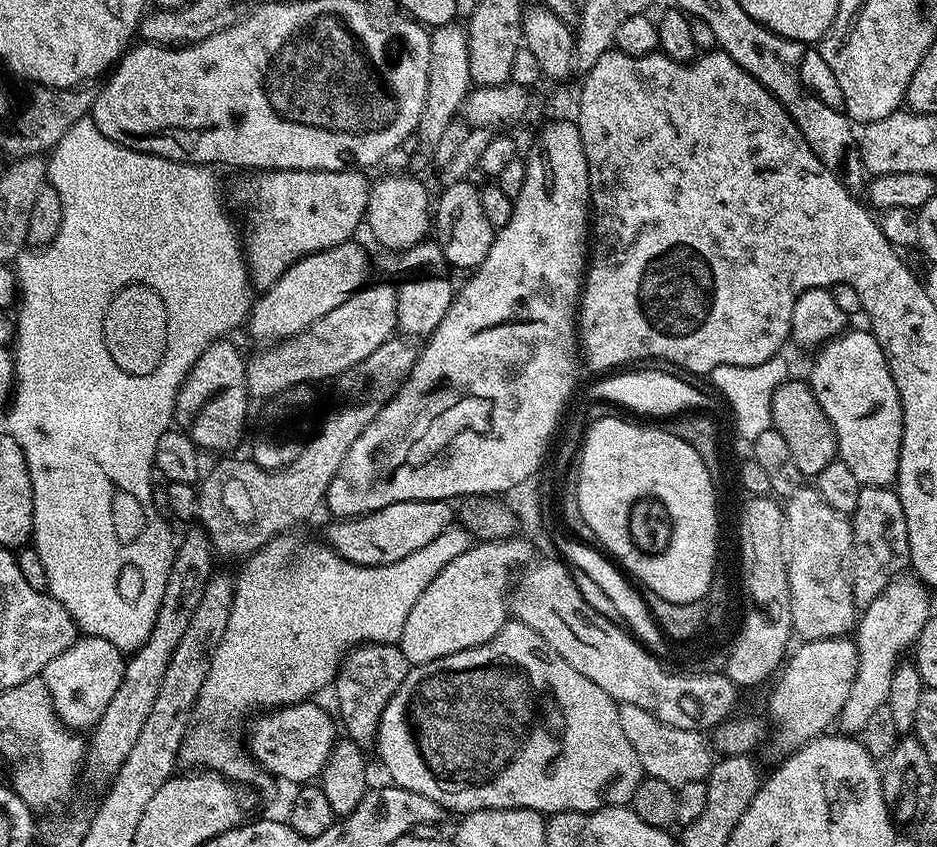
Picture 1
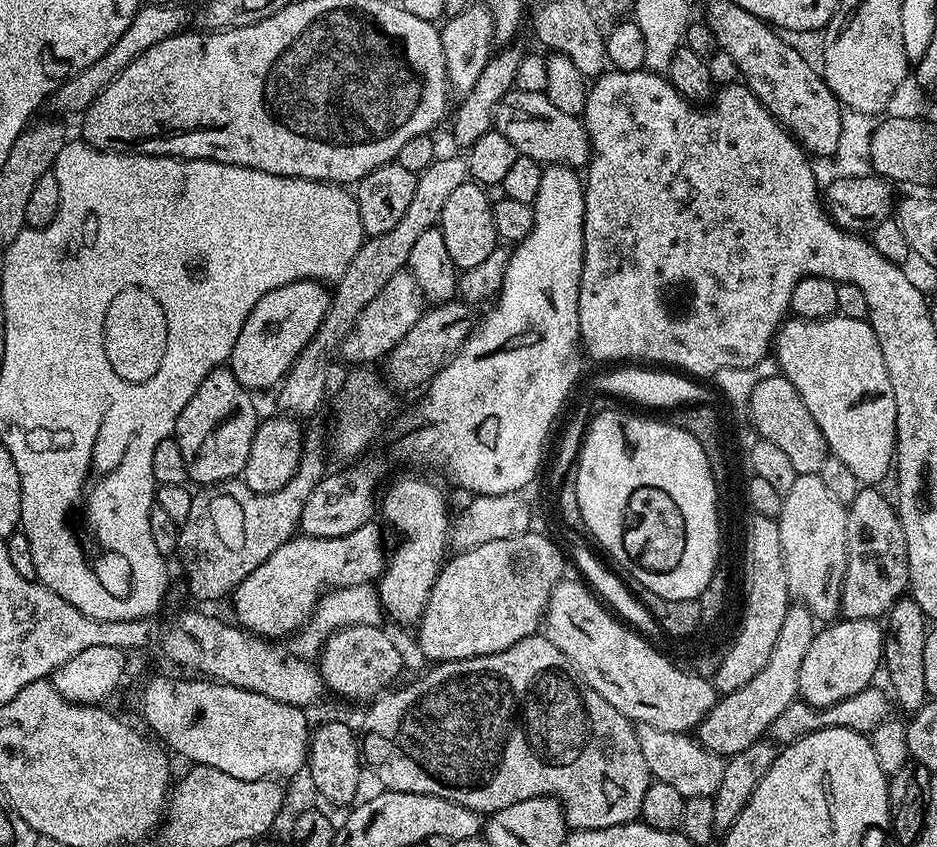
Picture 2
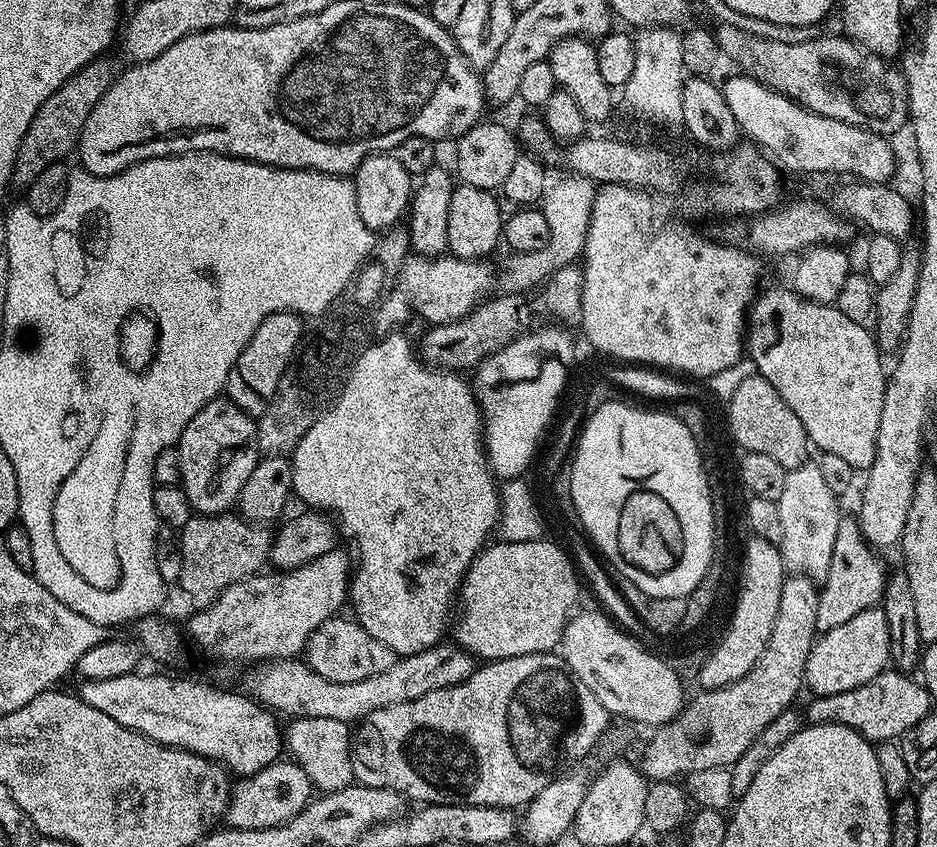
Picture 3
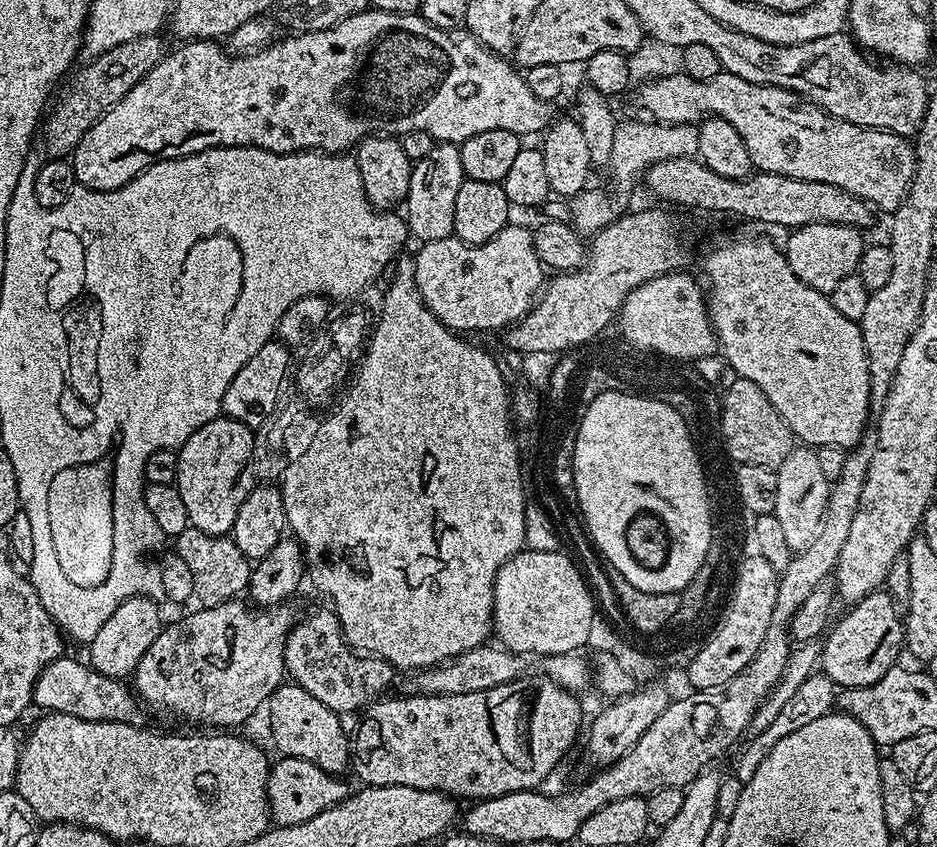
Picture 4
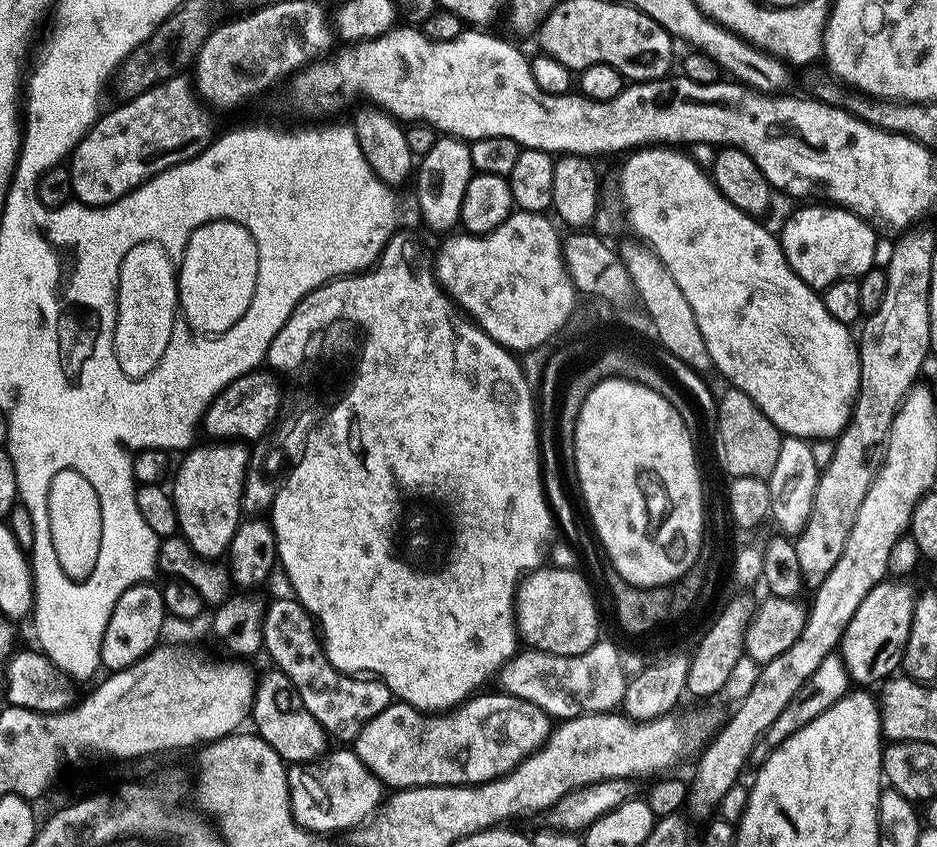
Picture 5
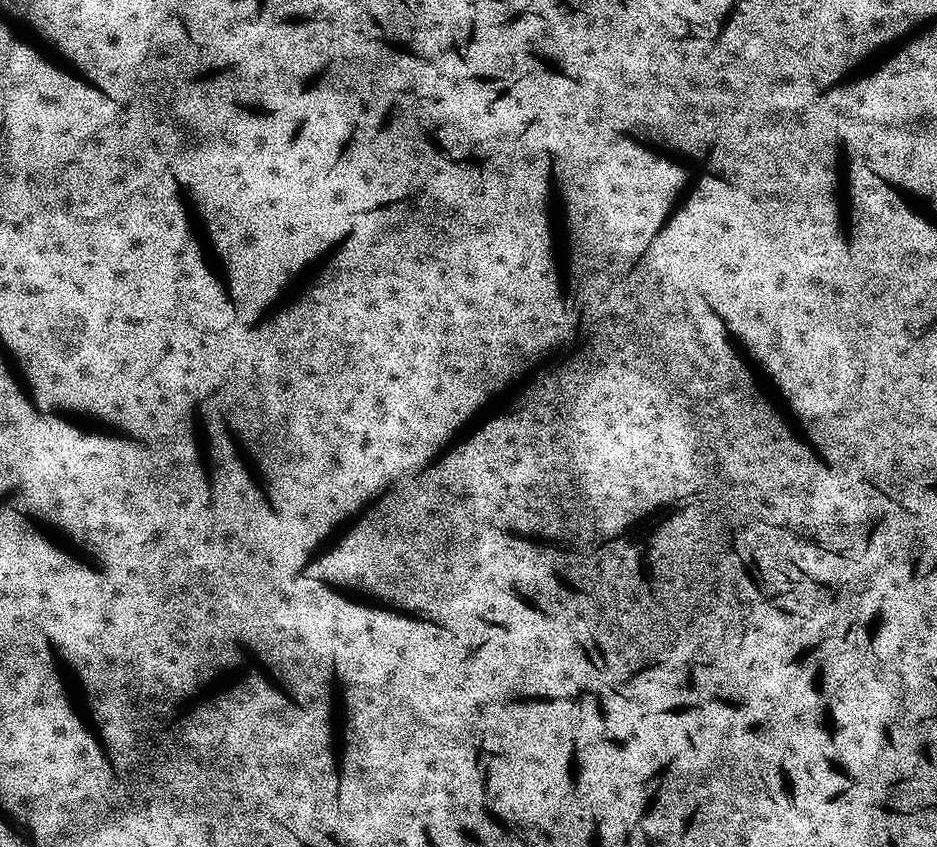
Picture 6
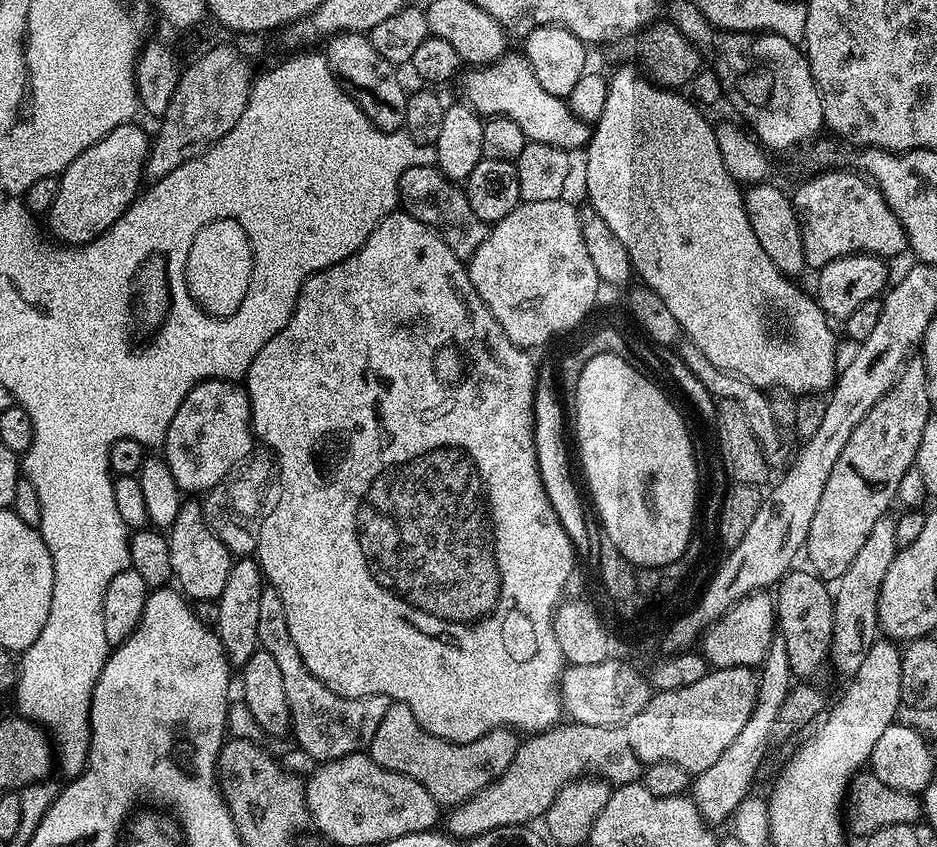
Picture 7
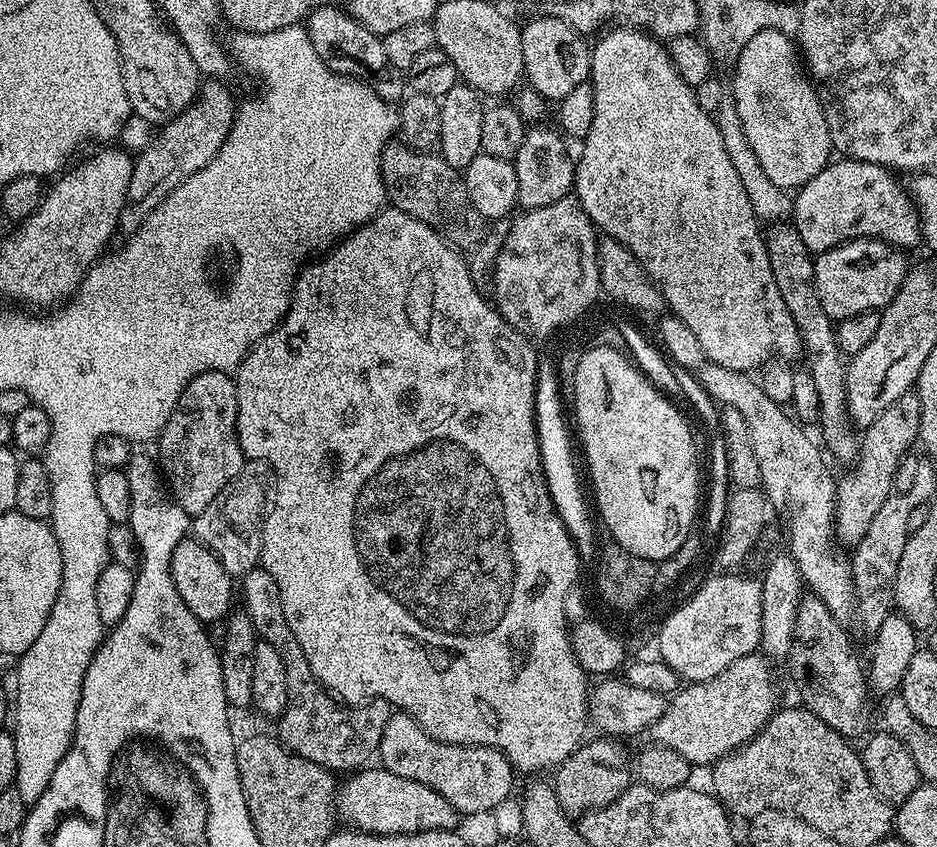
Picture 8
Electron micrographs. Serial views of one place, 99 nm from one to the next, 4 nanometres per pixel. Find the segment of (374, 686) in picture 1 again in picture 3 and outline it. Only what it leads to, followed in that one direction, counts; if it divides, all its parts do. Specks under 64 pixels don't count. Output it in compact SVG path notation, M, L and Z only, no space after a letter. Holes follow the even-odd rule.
M344 614L334 615L322 622L322 626L310 634L302 656L312 669L330 682L362 682L362 678L370 678L370 674L382 674L382 670L390 670L390 666L394 666L398 659L390 646L366 634L359 622L352 618L347 620Z

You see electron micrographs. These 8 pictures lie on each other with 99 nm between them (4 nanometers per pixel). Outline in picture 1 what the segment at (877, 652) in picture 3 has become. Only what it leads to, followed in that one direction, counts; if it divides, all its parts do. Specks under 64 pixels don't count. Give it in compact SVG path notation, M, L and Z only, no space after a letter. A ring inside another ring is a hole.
M839 636L806 640L799 646L797 652L795 649L787 657L782 671L771 685L772 697L768 700L768 712L776 723L776 744L784 754L791 754L803 744L825 735L831 729L828 727L837 723L858 670L855 639Z

